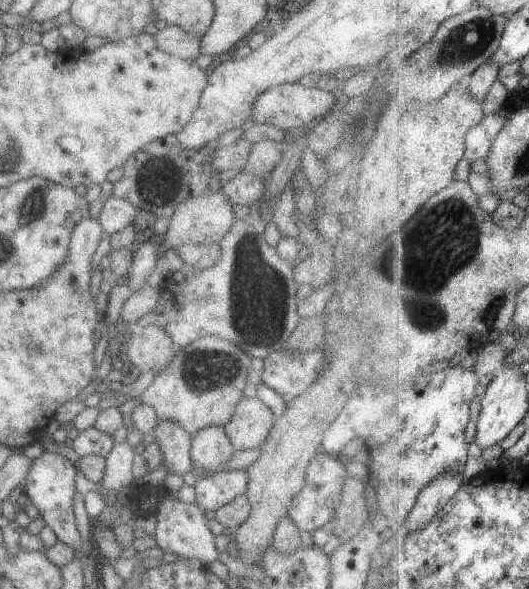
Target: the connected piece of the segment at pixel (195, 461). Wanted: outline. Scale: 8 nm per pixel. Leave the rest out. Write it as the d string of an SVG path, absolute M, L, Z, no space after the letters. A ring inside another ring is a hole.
M217 425L203 427L193 434L189 454L192 472L202 476L217 473L225 463L235 464L241 461L240 456L231 448L224 428Z

